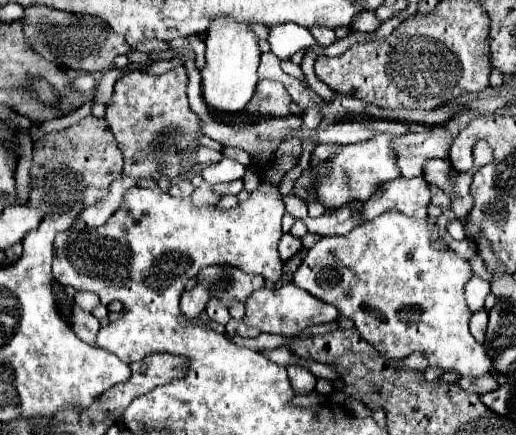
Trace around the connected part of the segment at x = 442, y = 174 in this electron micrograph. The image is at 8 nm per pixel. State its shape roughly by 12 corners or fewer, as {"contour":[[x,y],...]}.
{"contour":[[430,158],[424,162],[424,178],[456,196],[450,162]]}

